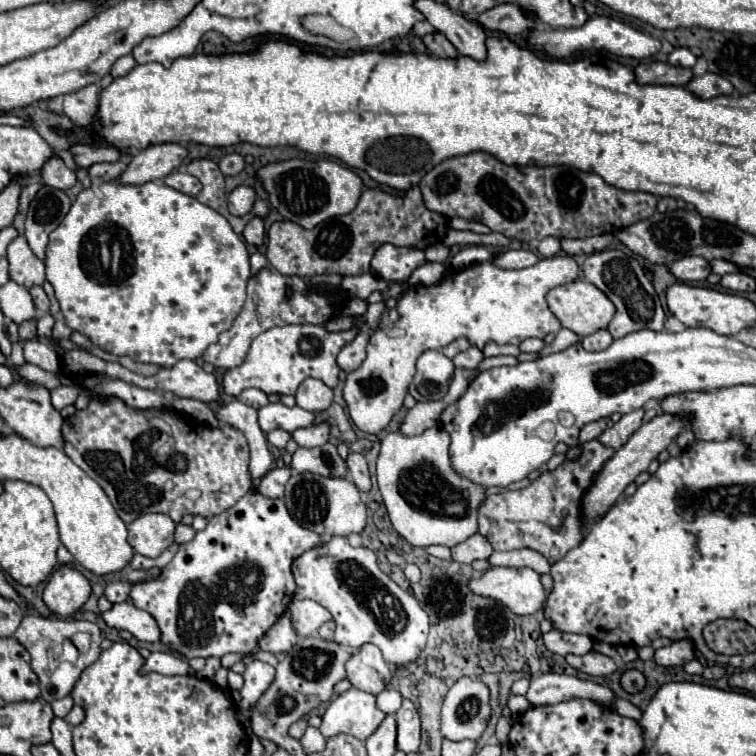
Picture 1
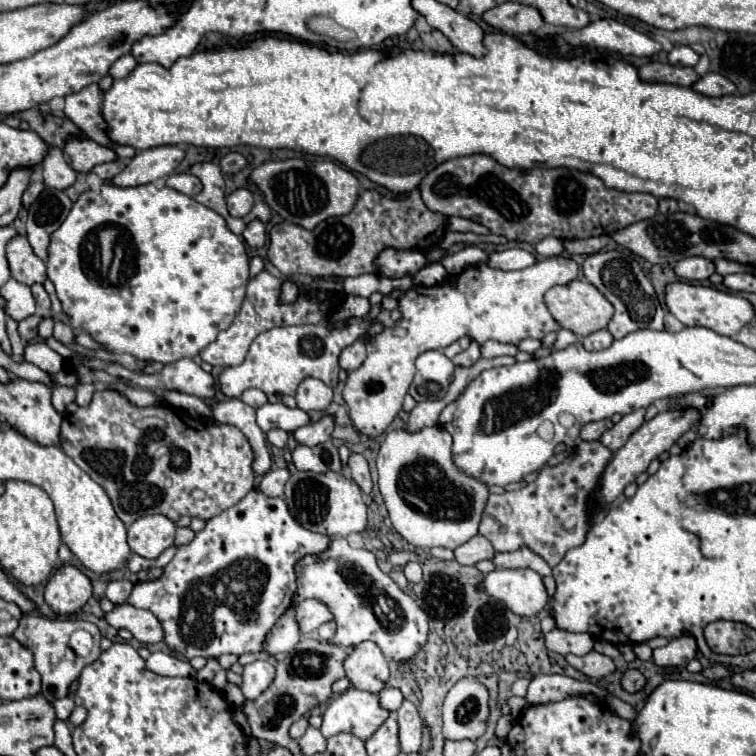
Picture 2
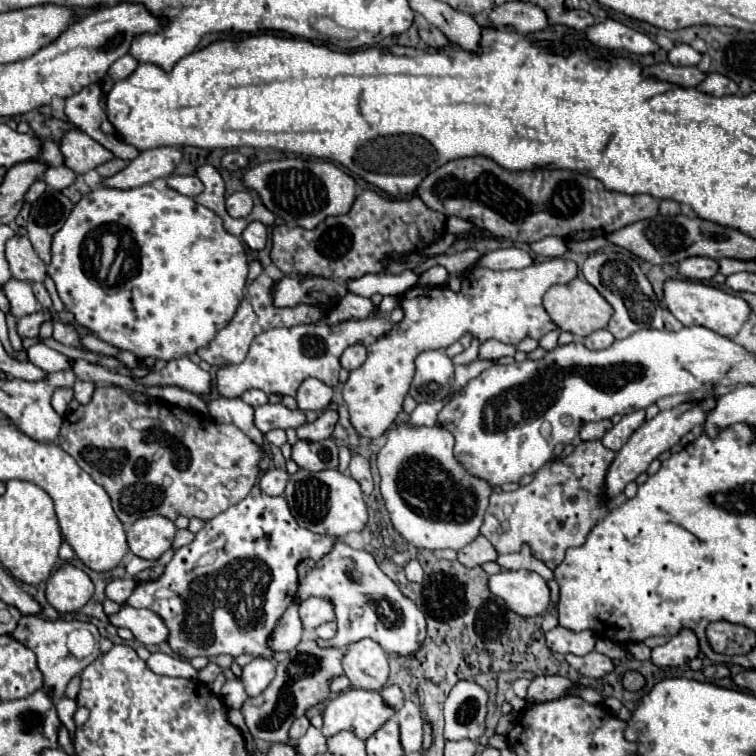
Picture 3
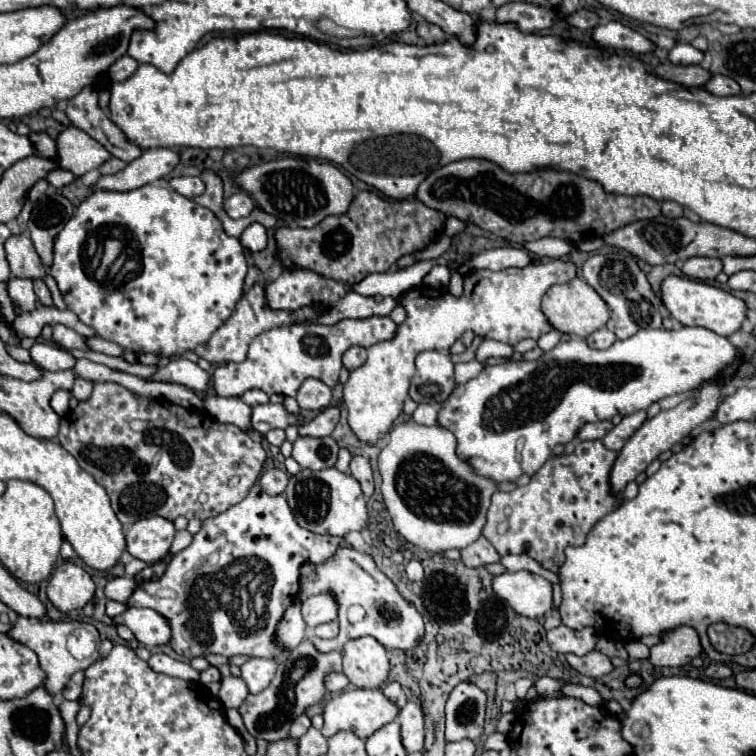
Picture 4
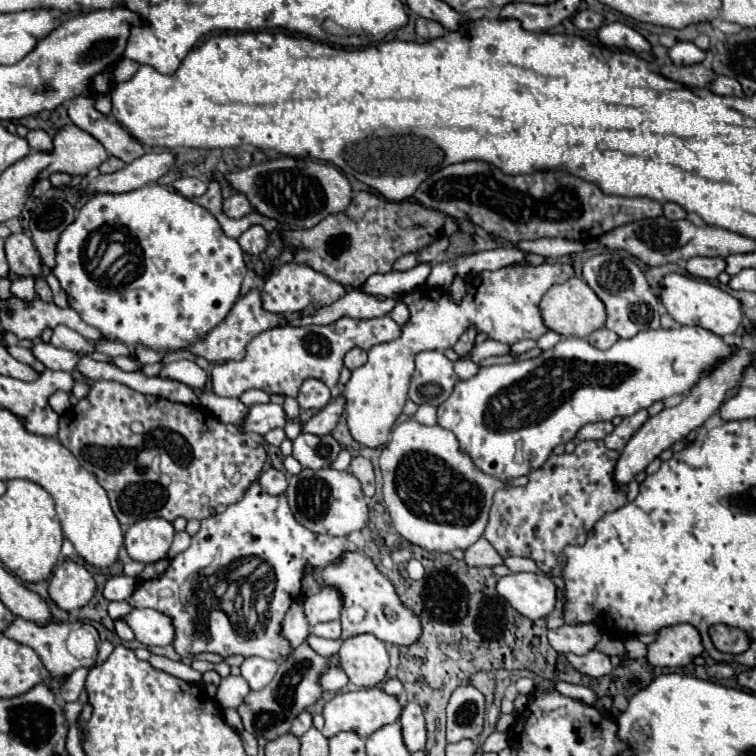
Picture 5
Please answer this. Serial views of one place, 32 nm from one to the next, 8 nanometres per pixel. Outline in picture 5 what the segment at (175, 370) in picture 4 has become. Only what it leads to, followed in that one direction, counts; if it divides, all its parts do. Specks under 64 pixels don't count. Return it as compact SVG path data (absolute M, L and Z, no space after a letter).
M190 360L170 362L160 370L158 376L170 378L170 380L180 380L182 384L188 384L192 390L202 390L208 380L208 374L196 362L190 362Z

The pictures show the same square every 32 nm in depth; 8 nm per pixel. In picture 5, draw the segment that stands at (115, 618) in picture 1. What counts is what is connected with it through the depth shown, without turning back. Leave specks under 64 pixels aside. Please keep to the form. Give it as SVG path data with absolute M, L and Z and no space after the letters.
M134 608L124 616L124 622L136 634L136 640L146 646L168 646L174 640L172 618L150 608Z

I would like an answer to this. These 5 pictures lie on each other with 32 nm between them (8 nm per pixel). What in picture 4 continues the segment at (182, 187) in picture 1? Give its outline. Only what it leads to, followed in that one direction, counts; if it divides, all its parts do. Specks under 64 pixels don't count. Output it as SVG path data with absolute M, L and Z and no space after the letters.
M180 176L180 178L172 178L172 180L168 180L168 184L176 190L176 192L180 192L182 196L186 196L186 198L196 198L196 196L200 196L202 192L204 192L204 182L200 180L200 178L196 178L196 176Z

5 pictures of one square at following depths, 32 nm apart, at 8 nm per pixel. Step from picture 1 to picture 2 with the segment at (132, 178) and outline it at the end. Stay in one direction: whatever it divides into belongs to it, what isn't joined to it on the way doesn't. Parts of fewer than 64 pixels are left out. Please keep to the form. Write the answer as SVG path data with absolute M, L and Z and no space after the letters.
M156 146L138 152L124 172L120 172L112 182L116 186L140 186L154 182L158 178L166 178L174 172L184 158L184 150L180 146Z

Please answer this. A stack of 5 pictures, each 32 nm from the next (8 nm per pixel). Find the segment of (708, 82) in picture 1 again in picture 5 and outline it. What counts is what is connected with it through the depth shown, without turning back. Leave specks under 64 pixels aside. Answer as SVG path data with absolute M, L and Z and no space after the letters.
M716 76L716 80L708 86L712 92L716 92L718 96L744 96L742 86L728 76Z

